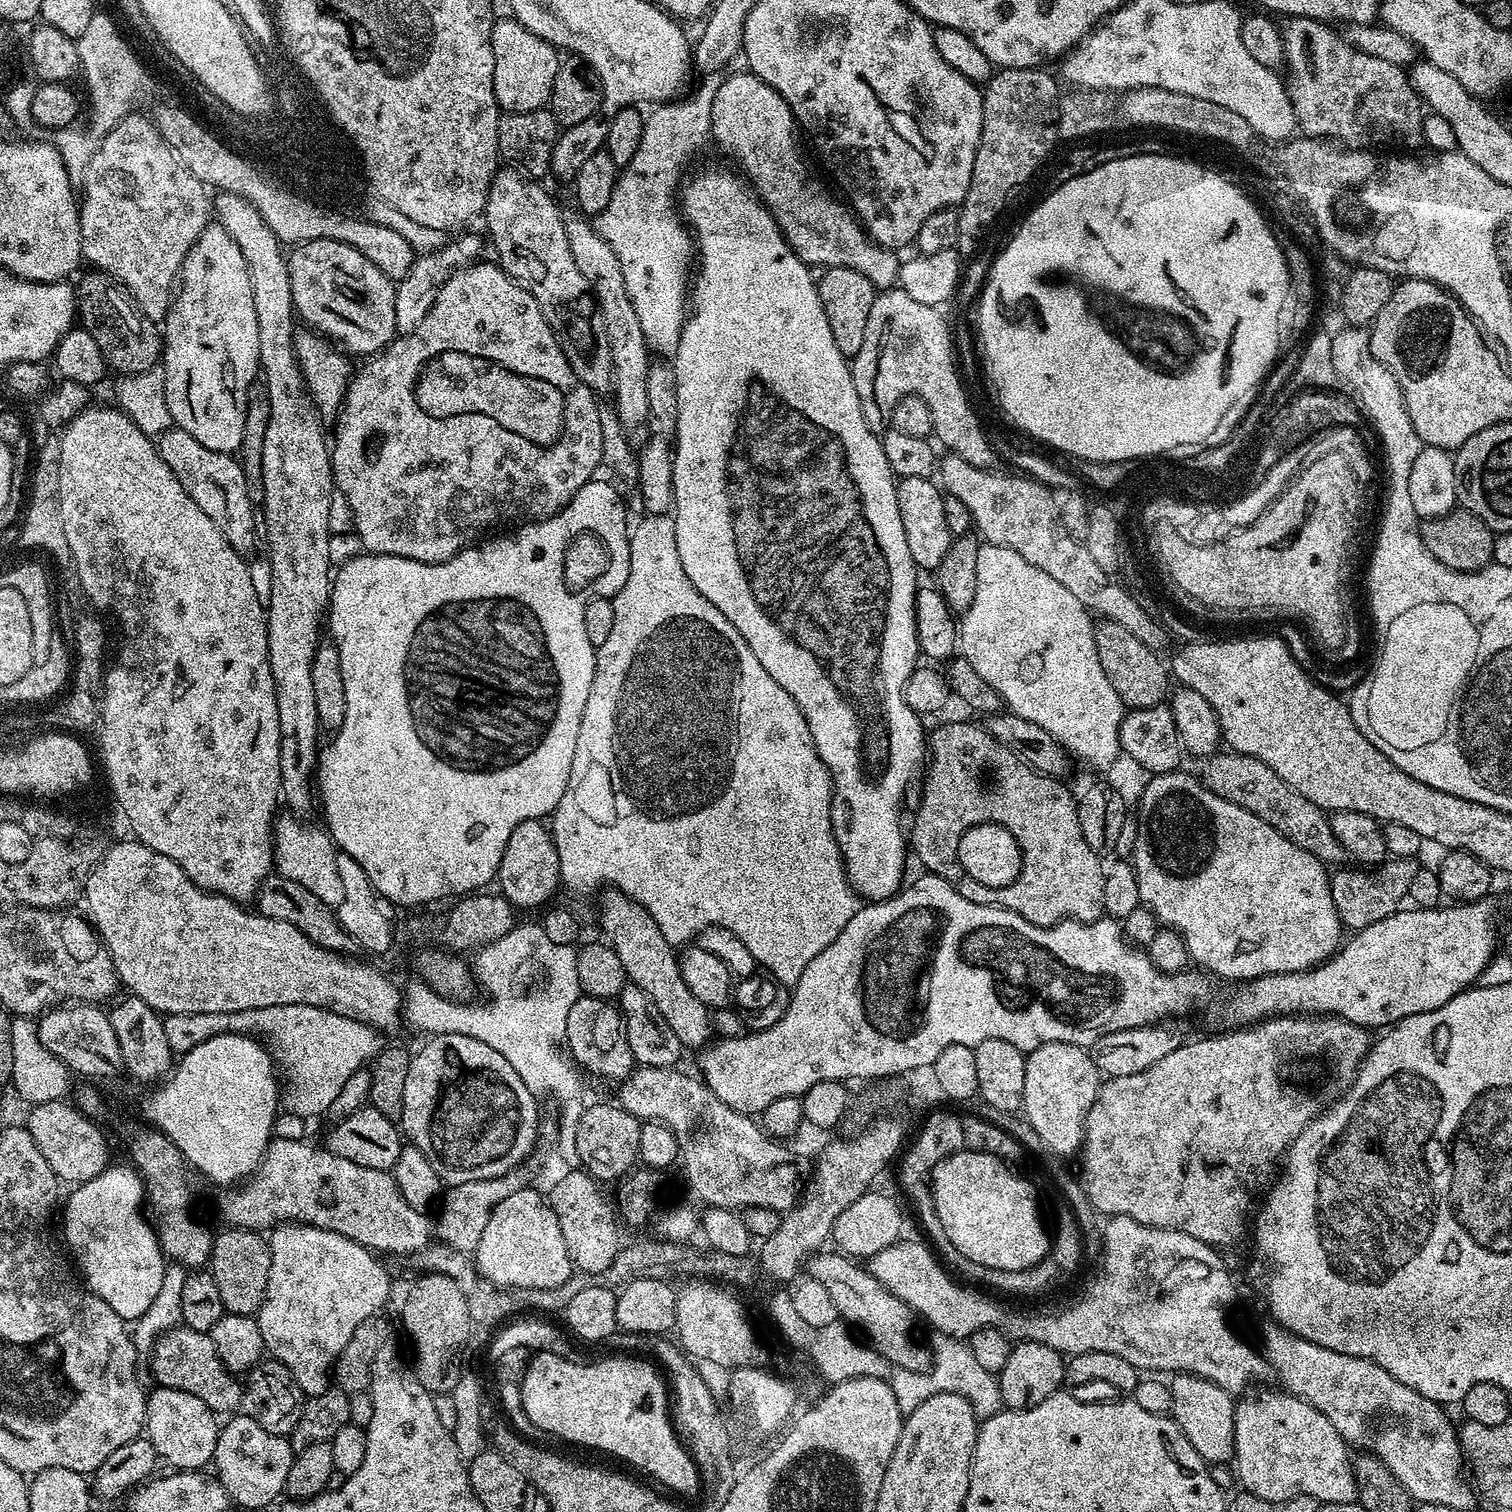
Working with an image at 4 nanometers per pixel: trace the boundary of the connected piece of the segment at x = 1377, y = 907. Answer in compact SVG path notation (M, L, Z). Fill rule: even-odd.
M1389 859L1387 862L1379 865L1375 869L1373 876L1367 876L1367 871L1356 870L1360 872L1340 872L1344 870L1336 870L1331 873L1330 883L1332 885L1332 897L1334 898L1334 910L1338 910L1338 918L1341 925L1348 930L1359 930L1370 926L1374 922L1382 922L1382 918L1386 918L1390 914L1394 914L1401 907L1400 899L1403 901L1408 895L1408 887L1410 886L1410 878L1414 878L1418 864L1415 859L1397 860Z

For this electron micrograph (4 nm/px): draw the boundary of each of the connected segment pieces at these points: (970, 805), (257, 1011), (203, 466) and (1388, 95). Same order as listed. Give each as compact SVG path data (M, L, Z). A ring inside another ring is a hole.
M944 724L941 728L931 729L930 735L926 740L926 771L922 776L922 784L924 780L924 789L920 792L920 805L916 808L916 817L913 818L912 824L910 820L910 848L916 851L916 856L920 859L921 869L927 870L931 875L949 880L950 883L959 885L962 880L962 871L958 860L958 844L968 828L976 824L992 821L1005 827L1017 840L1017 844L1021 850L1021 872L1018 874L1016 881L1005 888L990 888L986 892L987 903L998 907L1008 908L1012 912L1016 912L1022 918L1026 918L1026 922L1030 922L1034 926L1042 926L1043 928L1052 928L1056 924L1061 924L1064 920L1081 920L1084 924L1089 924L1095 920L1101 919L1105 915L1104 910L1104 870L1106 867L1101 853L1090 850L1090 846L1086 843L1086 837L1082 835L1082 825L1078 822L1078 810L1076 809L1077 797L1072 796L1070 789L1064 785L1063 779L1054 776L1044 776L1040 772L1036 772L1033 768L1028 767L1023 762L1014 762L1011 755L1006 754L1006 749L988 733L987 727L976 724ZM989 772L992 775L992 781L988 785L984 785L984 775Z
M279 1004L237 1012L187 1012L165 1015L163 1022L166 1042L170 1042L174 1054L194 1050L194 1046L227 1032L255 1037L268 1049L283 1079L288 1079L288 1085L282 1088L282 1108L296 1116L323 1117L330 1102L342 1094L350 1074L365 1067L367 1060L375 1061L382 1048L377 1029L309 1004Z
M175 426L166 429L155 441L155 445L162 462L166 462L166 466L170 466L170 470L176 475L178 482L182 482L186 494L190 494L190 498L194 498L194 502L198 502L198 510L202 510L202 514L206 514L206 518L210 518L214 522L214 526L218 526L222 538L226 538L226 542L230 542L230 546L235 552L248 554L252 543L256 540L252 531L255 528L257 531L258 524L257 521L256 524L252 521L252 496L248 493L248 480L244 477L244 468L235 460L237 457L226 452L206 450L206 446L202 446L202 442L198 442L198 438L186 434L186 430Z
M1289 16L1279 21L1280 37L1284 43L1284 63L1283 67L1288 68L1288 76L1286 75L1286 87L1288 97L1292 103L1292 109L1296 115L1295 127L1301 128L1299 131L1306 136L1315 136L1323 138L1329 142L1335 142L1337 145L1343 146L1349 150L1416 150L1420 143L1424 140L1424 112L1425 105L1422 103L1420 95L1412 87L1412 81L1405 69L1398 64L1391 64L1384 61L1383 58L1374 58L1374 54L1366 54L1362 50L1358 50L1353 44L1348 43L1339 31L1334 32L1329 23L1322 20L1315 20L1309 16Z

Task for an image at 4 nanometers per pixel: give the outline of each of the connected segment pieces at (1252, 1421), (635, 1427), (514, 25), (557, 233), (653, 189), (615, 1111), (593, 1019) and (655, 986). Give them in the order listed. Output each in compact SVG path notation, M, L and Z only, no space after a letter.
M1249 1390L1236 1400L1234 1465L1237 1478L1244 1483L1241 1485L1258 1498L1269 1502L1283 1502L1294 1498L1294 1494L1310 1494L1310 1498L1318 1498L1321 1504L1353 1503L1356 1500L1356 1475L1352 1473L1353 1457L1348 1456L1349 1445L1345 1444L1338 1430L1330 1426L1330 1418L1310 1406L1310 1402L1283 1390L1275 1391Z
M537 1352L529 1359L520 1383L522 1406L541 1433L549 1432L560 1440L609 1452L649 1472L658 1483L677 1492L672 1493L677 1497L692 1496L702 1488L700 1471L674 1427L665 1377L655 1363L632 1354L624 1355L628 1356L579 1364L576 1358Z
M514 18L497 19L492 26L494 46L494 94L505 113L533 112L551 101L554 78L562 60L550 42L538 38Z
M504 166L497 171L488 191L488 201L482 213L482 221L492 235L492 244L496 247L495 259L501 268L513 279L523 285L538 302L546 314L555 314L560 307L576 303L579 295L589 288L588 280L578 270L570 242L564 229L565 217L560 216L560 208L552 201L552 196L535 179L529 178L515 166Z
M709 87L698 89L685 104L664 102L653 107L653 112L647 113L638 150L617 175L614 194L606 210L602 210L594 220L596 232L610 245L614 254L618 254L622 278L626 278L626 290L634 302L634 314L638 314L638 322L642 322L642 334L649 349L653 353L661 352L659 355L664 358L675 357L678 350L686 319L686 301L690 296L690 269L694 264L694 240L681 213L674 207L674 201L678 196L680 171L683 170L684 163L688 156L694 155L703 146L704 139L709 139L712 131L713 102L714 91Z
M589 1103L582 1114L582 1122L578 1122L578 1158L583 1171L598 1182L616 1180L628 1171L631 1173L632 1163L635 1165L638 1160L641 1123L639 1118L620 1107L619 1103Z
M583 994L579 996L574 1006L570 1006L570 1018L566 1018L564 1040L567 1051L585 1073L588 1071L590 1075L601 1076L604 1080L623 1082L634 1071L630 1042L626 1042L624 1015L615 1003Z
M605 887L600 896L600 928L608 934L612 949L621 959L622 968L629 983L650 995L651 1001L662 1013L683 1047L705 1047L710 1041L714 1029L711 1025L711 1013L694 994L688 990L681 976L681 968L675 947L662 934L658 922L637 900L631 900L619 888Z

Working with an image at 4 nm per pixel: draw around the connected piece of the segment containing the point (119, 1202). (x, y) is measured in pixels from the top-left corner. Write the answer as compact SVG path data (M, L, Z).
M108 1166L84 1184L75 1185L71 1191L72 1197L64 1208L64 1236L68 1239L69 1250L76 1255L76 1260L84 1271L83 1283L93 1296L106 1302L106 1306L110 1306L110 1310L114 1310L114 1314L118 1314L121 1320L135 1322L146 1314L146 1310L156 1299L166 1273L165 1254L158 1247L155 1231L150 1230L150 1220L144 1209L144 1181L140 1173L131 1166Z

